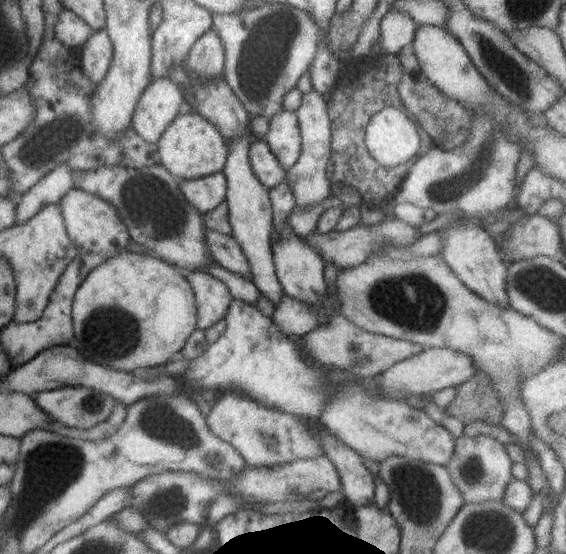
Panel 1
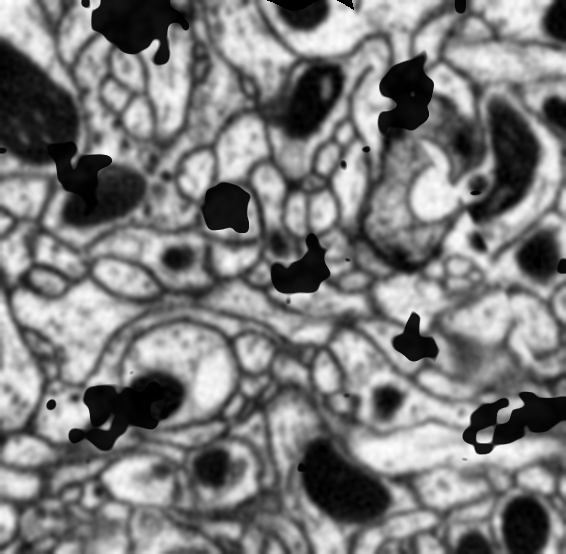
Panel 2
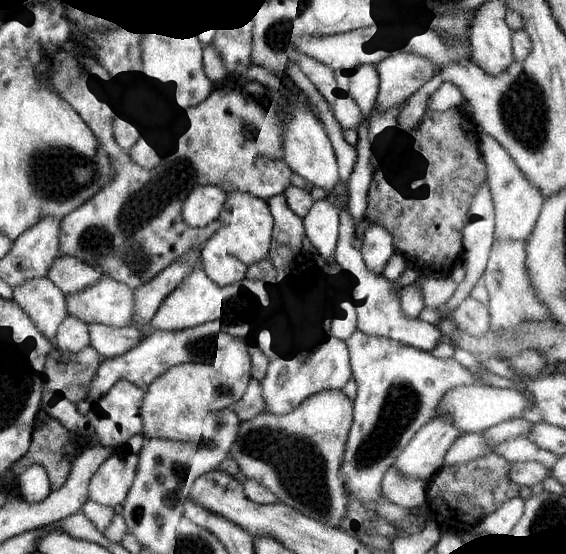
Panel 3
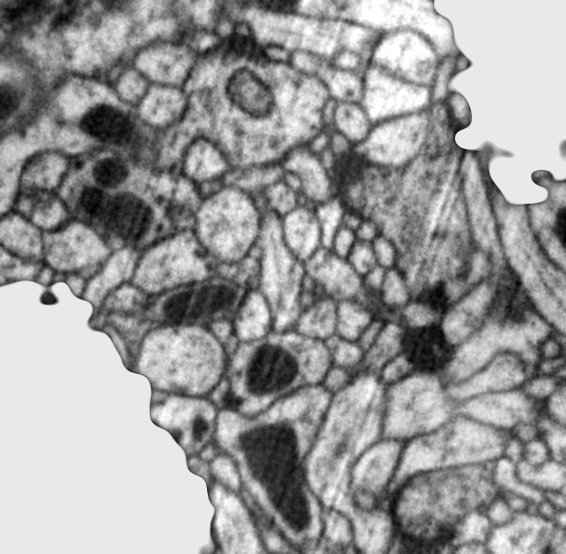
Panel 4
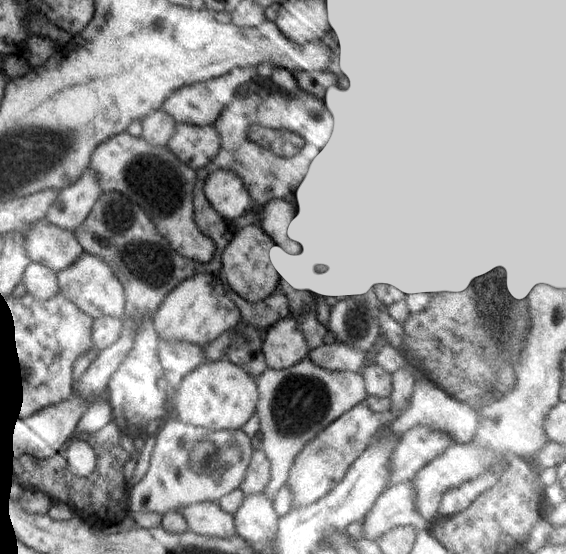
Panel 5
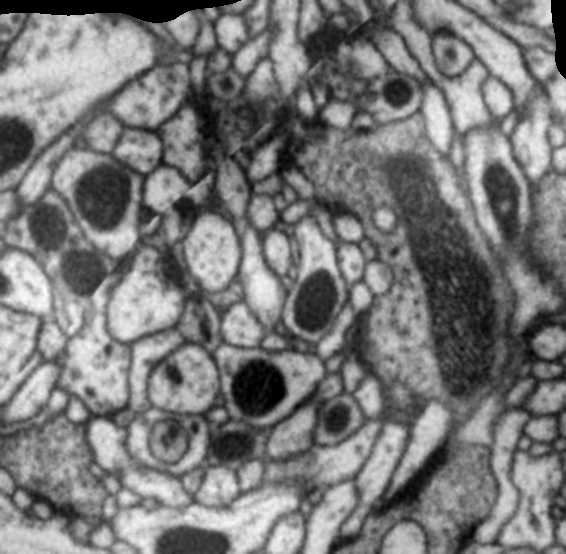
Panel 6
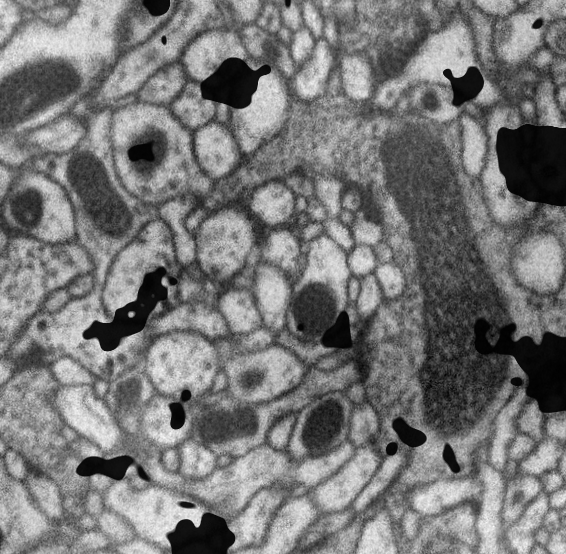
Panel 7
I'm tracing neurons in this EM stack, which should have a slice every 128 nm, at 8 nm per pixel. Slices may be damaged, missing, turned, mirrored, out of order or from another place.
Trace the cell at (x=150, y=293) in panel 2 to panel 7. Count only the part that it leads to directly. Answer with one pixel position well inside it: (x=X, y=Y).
(x=35, y=206)

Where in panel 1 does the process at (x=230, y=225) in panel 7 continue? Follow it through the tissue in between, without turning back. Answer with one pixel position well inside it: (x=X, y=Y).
(x=190, y=148)

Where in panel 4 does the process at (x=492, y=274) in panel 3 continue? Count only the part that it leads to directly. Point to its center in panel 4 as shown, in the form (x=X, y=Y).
(x=511, y=326)

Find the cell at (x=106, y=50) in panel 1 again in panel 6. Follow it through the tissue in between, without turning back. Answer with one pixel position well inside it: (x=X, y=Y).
(x=140, y=150)

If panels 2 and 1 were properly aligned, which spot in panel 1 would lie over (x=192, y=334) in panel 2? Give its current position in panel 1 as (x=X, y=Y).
(x=147, y=272)

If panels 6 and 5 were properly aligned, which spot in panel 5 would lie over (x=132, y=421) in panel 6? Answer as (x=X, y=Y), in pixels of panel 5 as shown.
(x=169, y=438)

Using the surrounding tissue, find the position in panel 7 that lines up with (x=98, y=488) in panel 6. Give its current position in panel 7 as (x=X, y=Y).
(x=76, y=453)

